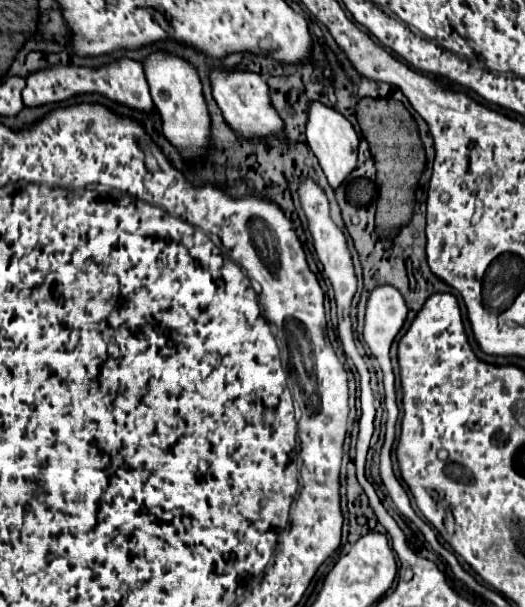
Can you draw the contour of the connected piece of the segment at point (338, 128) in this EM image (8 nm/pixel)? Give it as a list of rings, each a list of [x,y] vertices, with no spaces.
[[[311,102],[309,104],[309,120],[307,120],[307,144],[313,150],[313,154],[317,156],[319,166],[325,172],[329,186],[333,190],[337,190],[357,166],[359,136],[353,130],[351,122],[345,116],[341,116],[337,110],[327,108],[321,102]]]

